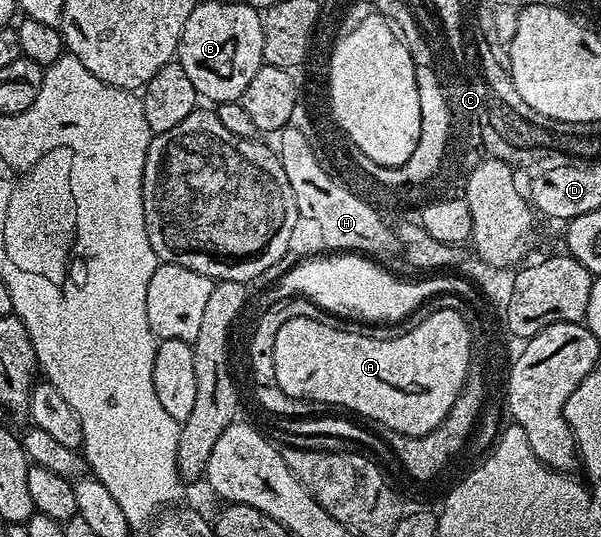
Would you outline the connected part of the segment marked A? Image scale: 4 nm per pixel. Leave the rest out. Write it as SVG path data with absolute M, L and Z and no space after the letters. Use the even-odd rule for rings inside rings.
M448 305L441 306L438 313L430 313L430 317L426 317L426 321L422 321L422 325L410 329L410 333L402 333L402 337L394 337L393 339L371 339L370 337L362 337L358 333L350 333L343 326L330 328L327 325L320 325L317 321L312 321L309 318L297 317L294 321L287 321L286 324L282 325L274 340L274 377L277 379L277 387L280 387L282 392L289 394L290 397L323 403L329 408L345 407L346 410L353 411L353 413L348 413L359 417L361 420L373 419L374 422L381 423L381 428L396 430L398 433L408 435L424 435L434 430L443 418L446 417L447 413L450 412L450 407L454 405L455 398L458 397L459 391L466 381L467 366L470 365L473 338L470 323L463 320L456 309L452 307L451 309L448 308Z

